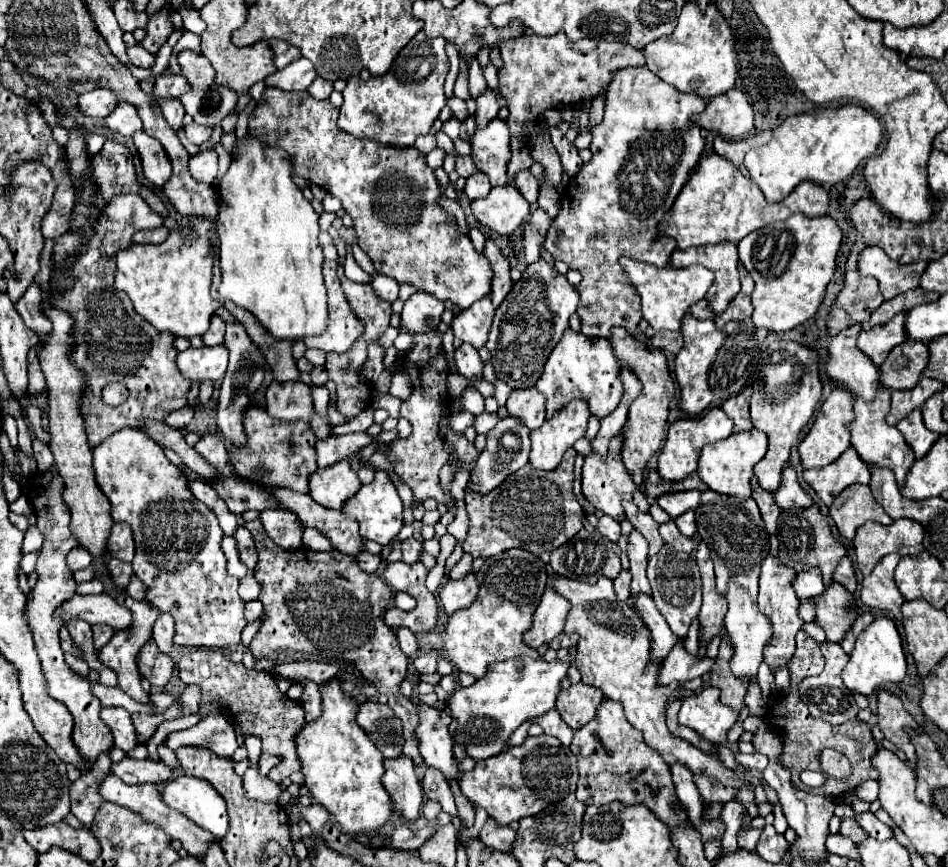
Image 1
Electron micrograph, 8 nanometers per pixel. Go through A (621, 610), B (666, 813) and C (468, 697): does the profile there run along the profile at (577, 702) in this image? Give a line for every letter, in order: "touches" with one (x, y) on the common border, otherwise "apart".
A: touches (595, 688)
B: touches (593, 717)
C: touches (556, 699)

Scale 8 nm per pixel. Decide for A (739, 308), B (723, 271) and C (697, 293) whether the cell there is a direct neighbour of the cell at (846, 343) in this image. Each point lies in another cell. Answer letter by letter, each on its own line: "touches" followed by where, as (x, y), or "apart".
A: apart
B: apart
C: apart

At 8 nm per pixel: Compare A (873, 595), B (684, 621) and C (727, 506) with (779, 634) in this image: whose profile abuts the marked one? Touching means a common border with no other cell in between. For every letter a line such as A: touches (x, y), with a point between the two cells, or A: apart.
A: apart
B: apart
C: touches (760, 609)

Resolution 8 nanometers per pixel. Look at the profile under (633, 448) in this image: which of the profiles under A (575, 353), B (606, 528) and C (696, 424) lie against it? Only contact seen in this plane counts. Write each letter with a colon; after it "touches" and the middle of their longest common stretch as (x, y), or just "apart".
A: touches (613, 352)
B: apart
C: touches (664, 439)

